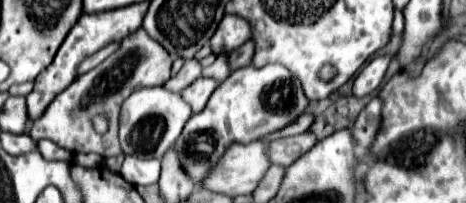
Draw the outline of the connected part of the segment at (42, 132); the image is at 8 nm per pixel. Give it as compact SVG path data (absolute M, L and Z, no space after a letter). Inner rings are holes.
M140 28L128 38L124 38L118 50L110 54L100 66L82 74L64 92L60 92L44 110L44 114L32 124L30 136L34 140L48 138L58 146L68 148L70 152L96 152L104 158L118 156L122 152L118 144L118 112L122 102L138 88L162 86L170 78L170 68L172 68L170 54L162 48L162 44L150 40L144 28ZM96 114L104 114L108 118L106 134L96 134L92 126L92 118Z

